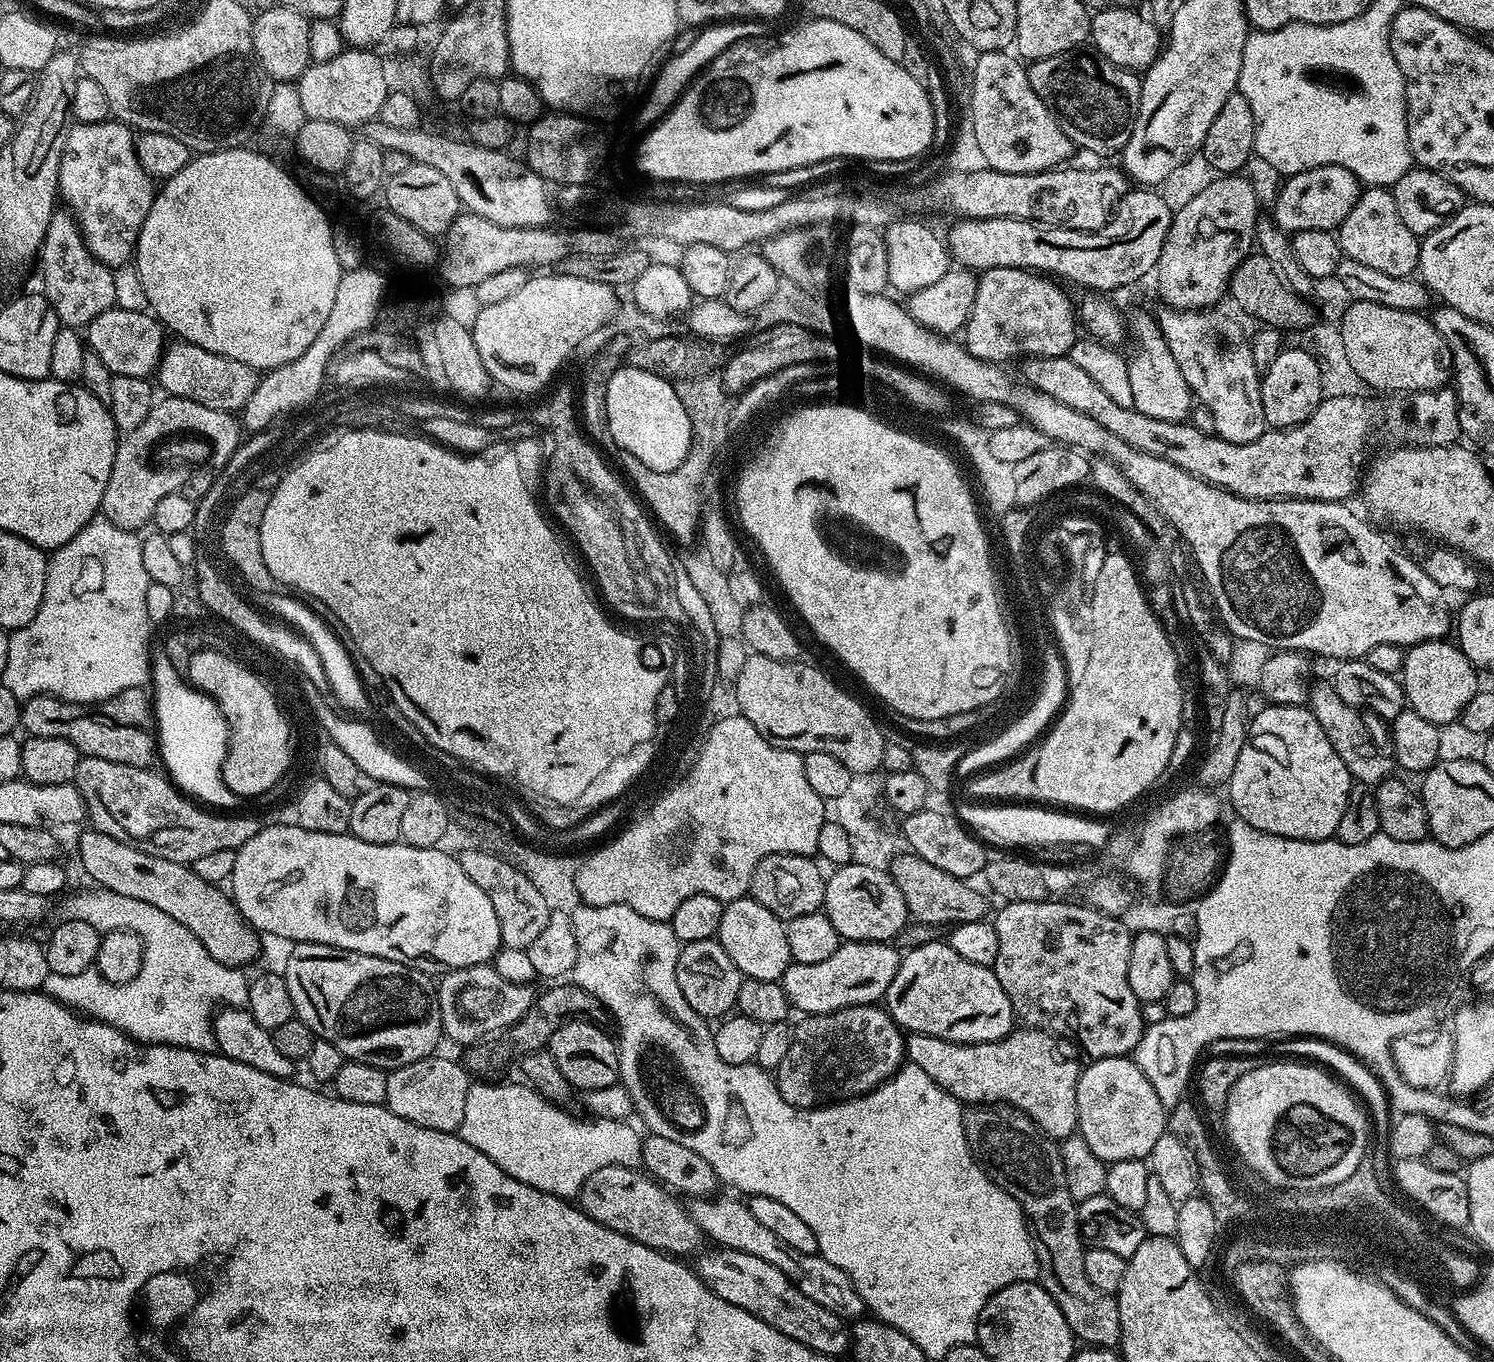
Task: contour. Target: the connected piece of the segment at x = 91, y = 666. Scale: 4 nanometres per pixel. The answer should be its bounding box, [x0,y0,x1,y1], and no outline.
[2,514,154,704]

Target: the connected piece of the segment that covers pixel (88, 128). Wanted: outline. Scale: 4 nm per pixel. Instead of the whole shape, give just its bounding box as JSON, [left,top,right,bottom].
[58,118,154,270]

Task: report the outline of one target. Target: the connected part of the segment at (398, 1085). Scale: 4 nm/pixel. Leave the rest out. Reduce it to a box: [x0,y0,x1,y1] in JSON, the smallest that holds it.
[384,1054,470,1132]

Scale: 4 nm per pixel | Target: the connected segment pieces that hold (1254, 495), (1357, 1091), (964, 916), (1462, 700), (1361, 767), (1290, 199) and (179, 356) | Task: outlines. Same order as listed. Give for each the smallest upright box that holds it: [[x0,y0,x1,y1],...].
[[1023,356,1376,502],[1282,1034,1390,1118],[890,850,989,926],[1402,639,1478,726],[1308,683,1393,786],[1270,166,1360,234],[154,339,261,413]]

